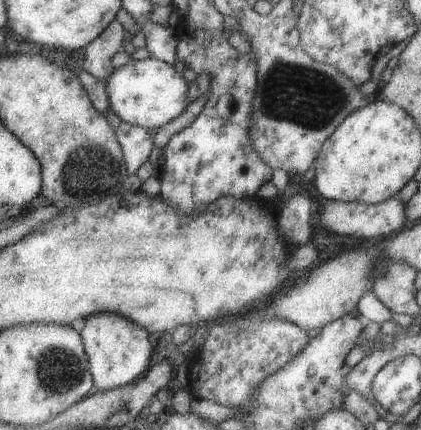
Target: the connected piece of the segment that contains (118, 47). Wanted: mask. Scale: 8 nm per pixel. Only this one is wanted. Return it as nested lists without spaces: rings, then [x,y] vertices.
[[[115,19],[95,41],[85,47],[85,57],[80,67],[103,83],[109,81],[109,75],[115,71],[111,62],[113,56],[123,50],[125,32],[123,25]]]

